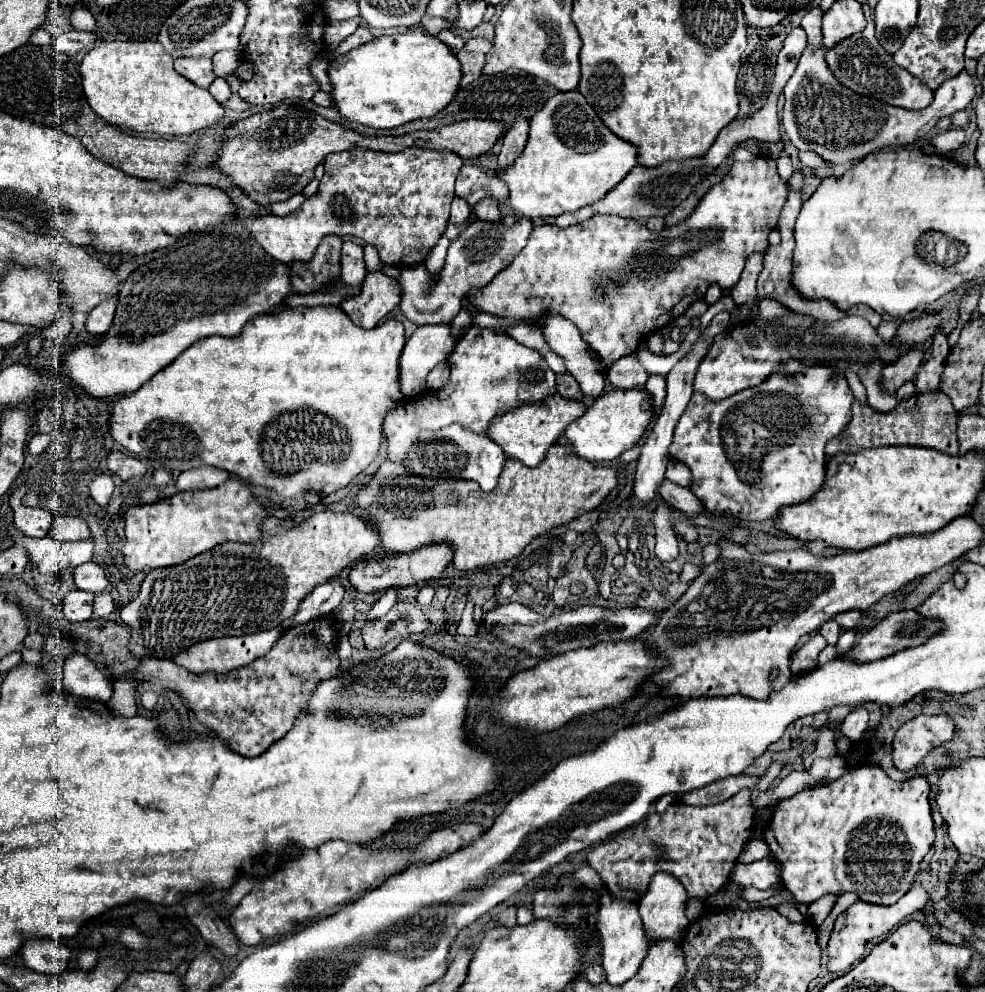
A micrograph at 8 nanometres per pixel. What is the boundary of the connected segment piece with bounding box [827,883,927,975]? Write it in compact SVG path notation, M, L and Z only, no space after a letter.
M915 883L913 889L891 907L871 905L871 903L865 903L865 901L855 901L851 907L847 907L843 913L839 913L837 919L835 919L835 927L833 927L831 935L829 935L827 973L841 975L841 973L847 973L851 967L855 967L855 963L865 957L865 953L867 953L865 945L871 939L883 937L883 935L889 935L891 931L895 931L899 927L899 921L903 921L905 917L909 917L911 913L921 909L925 899L927 899L927 893L923 891L923 887L919 883Z

